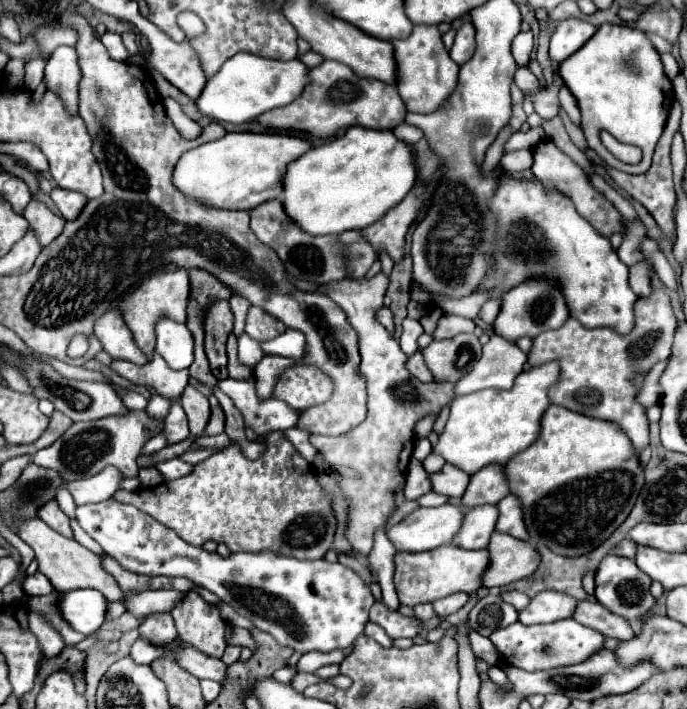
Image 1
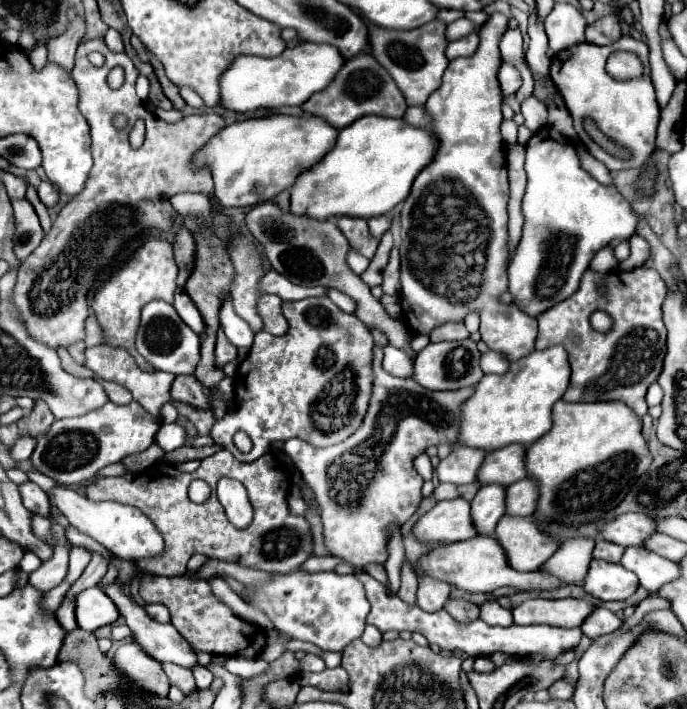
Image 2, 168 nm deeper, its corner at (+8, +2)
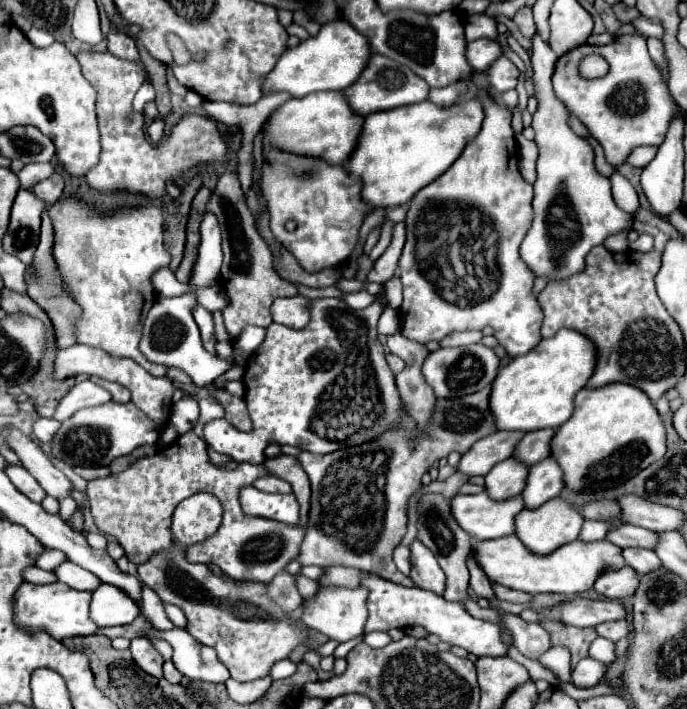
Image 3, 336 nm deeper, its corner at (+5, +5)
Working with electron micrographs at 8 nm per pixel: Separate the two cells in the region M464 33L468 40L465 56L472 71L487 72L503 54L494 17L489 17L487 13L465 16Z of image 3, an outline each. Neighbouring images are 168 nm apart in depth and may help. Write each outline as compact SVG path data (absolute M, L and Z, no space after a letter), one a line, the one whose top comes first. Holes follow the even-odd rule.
M487 13L465 16L464 33L468 42L478 38L487 38L493 41L498 41L499 39L496 21L494 17L489 17Z
M478 38L468 42L465 49L467 62L472 67L472 71L488 71L493 62L502 56L502 46L498 41L493 41L487 38Z

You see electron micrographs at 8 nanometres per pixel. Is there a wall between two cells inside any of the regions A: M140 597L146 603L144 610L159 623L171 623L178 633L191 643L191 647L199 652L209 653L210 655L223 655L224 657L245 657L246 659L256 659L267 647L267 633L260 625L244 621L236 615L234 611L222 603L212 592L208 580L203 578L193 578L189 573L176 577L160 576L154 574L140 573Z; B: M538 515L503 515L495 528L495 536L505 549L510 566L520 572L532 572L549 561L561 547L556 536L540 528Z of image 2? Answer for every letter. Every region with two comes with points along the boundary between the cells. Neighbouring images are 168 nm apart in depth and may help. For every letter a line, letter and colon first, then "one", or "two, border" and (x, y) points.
A: two, border (146, 604), (163, 604), (168, 610), (171, 622)
B: one

